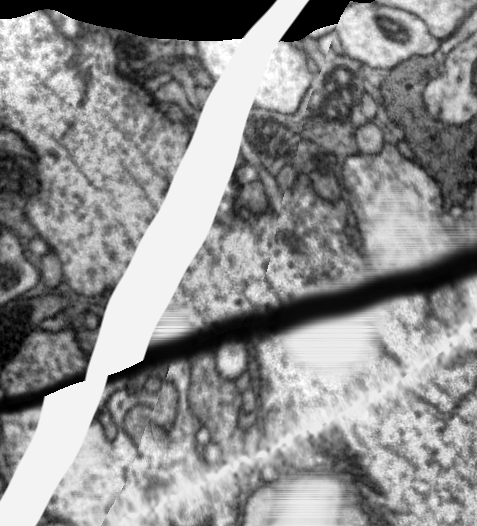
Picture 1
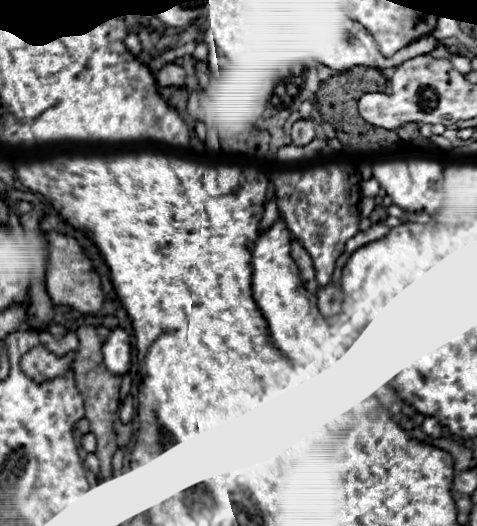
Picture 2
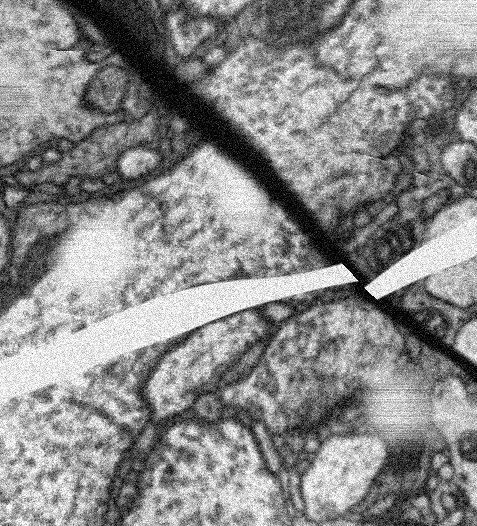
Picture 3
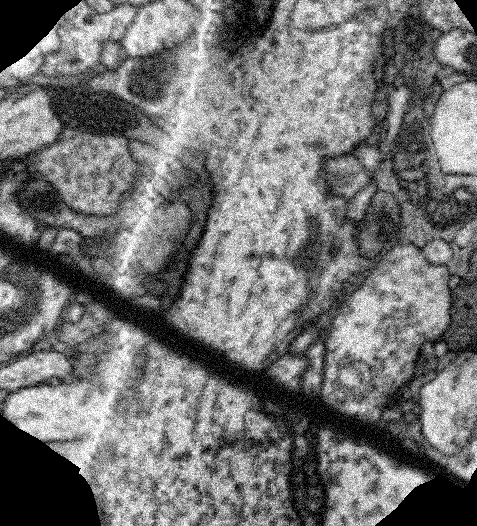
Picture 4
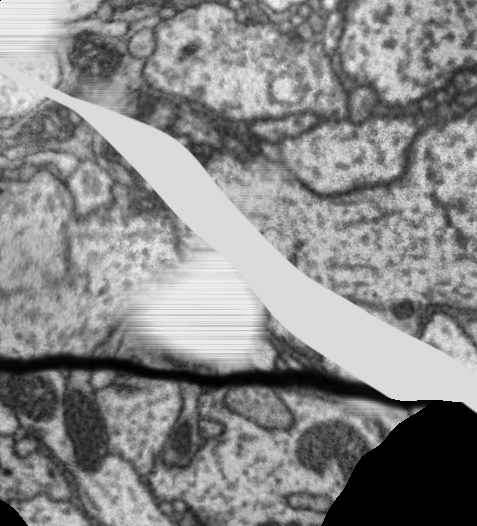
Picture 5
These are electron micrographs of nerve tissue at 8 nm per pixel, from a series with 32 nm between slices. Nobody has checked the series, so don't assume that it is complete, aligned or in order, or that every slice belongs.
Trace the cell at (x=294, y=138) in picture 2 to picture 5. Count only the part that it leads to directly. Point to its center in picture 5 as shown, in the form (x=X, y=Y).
(x=140, y=44)

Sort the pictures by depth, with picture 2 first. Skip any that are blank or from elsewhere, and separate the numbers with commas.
2, 3, 1, 4, 5

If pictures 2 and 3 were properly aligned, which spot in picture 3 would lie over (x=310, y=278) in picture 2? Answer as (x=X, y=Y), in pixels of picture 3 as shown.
(x=227, y=378)

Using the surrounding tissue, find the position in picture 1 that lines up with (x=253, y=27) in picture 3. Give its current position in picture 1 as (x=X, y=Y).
(x=11, y=208)

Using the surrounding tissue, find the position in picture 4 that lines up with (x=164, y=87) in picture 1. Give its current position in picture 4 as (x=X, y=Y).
(x=400, y=84)

